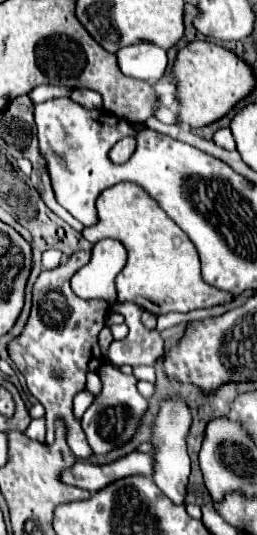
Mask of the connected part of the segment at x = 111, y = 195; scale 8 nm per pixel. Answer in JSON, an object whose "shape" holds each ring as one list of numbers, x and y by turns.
{"shape":[[117,184,99,196,99,222,83,230,83,236,95,244,101,238,117,238,129,250,129,260,117,280,119,302,135,302,147,312,159,316,169,312,191,312,197,308,213,308,233,298,227,292,209,288,199,270,199,254,185,238,185,232,169,220,169,216,151,200,137,184]]}

